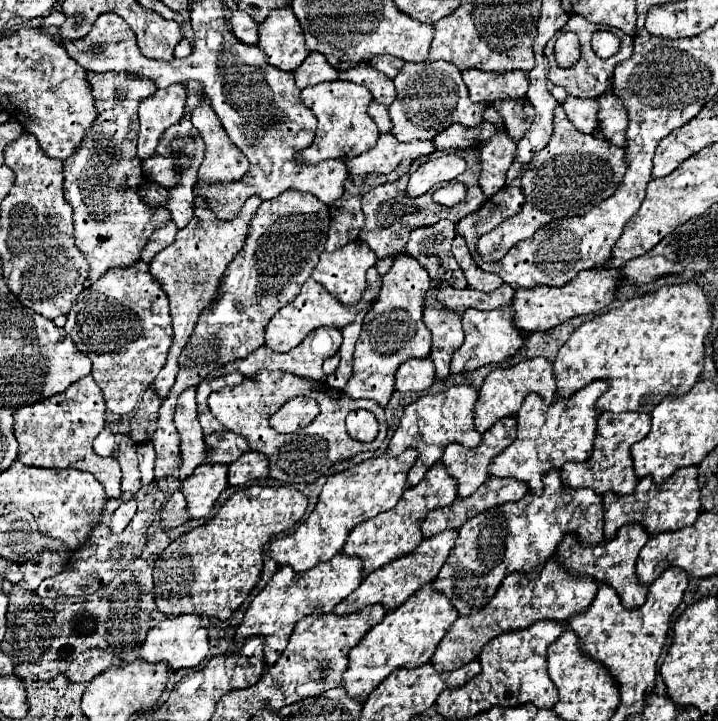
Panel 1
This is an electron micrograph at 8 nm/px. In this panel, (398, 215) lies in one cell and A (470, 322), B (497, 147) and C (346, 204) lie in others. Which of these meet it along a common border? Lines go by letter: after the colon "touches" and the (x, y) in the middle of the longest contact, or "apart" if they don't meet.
A: apart
B: touches (480, 172)
C: touches (367, 192)

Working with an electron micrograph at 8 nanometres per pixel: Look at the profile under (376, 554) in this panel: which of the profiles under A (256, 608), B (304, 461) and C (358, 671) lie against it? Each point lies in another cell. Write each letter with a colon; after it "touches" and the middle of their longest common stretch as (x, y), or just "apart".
A: touches (357, 556)
B: apart
C: apart

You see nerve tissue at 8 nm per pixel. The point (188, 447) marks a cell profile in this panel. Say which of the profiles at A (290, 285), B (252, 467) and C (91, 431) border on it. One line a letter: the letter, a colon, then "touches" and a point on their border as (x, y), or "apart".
A: touches (176, 428)
B: apart
C: apart

